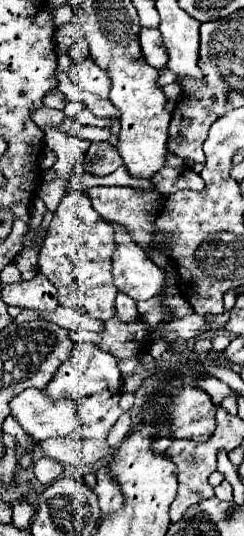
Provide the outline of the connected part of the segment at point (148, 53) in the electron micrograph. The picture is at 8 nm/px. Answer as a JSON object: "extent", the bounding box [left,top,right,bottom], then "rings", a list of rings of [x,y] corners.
{"extent":[140,28,168,68],"rings":[[[142,28],[140,32],[140,46],[146,62],[154,68],[164,68],[168,62],[168,50],[162,42],[162,34],[158,28]]]}

